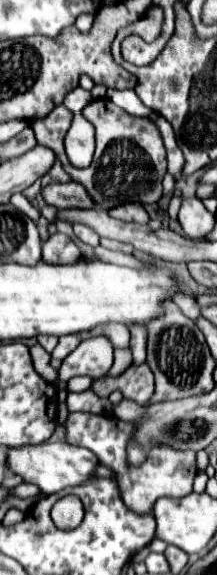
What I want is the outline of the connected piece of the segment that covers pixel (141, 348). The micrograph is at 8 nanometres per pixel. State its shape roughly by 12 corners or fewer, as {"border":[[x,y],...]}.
{"border":[[130,325],[134,363],[146,359],[146,327]]}

